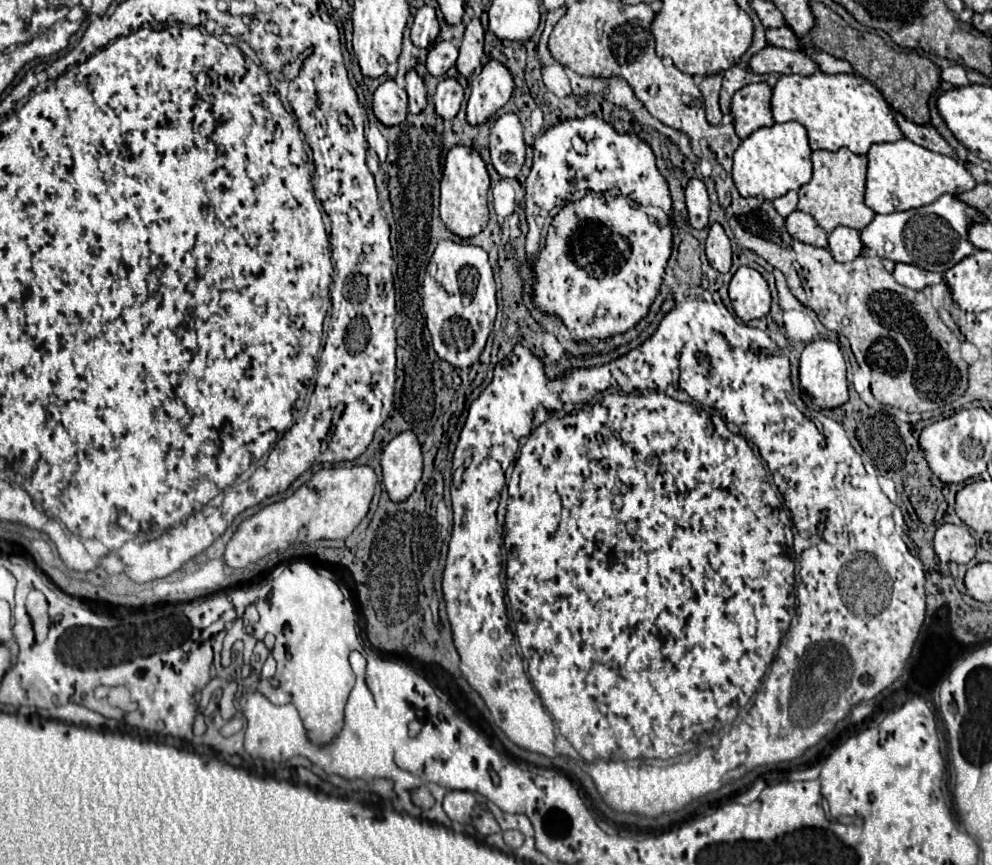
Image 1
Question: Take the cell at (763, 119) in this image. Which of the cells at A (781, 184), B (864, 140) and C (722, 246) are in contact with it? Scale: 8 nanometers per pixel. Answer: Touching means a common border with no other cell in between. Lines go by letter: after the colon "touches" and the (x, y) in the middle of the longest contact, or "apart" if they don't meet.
A: touches (757, 130)
B: touches (770, 104)
C: apart

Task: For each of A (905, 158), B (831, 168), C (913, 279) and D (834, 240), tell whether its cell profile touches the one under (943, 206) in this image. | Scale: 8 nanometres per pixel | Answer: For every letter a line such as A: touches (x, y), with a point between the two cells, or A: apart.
A: touches (918, 206)
B: touches (868, 224)
C: touches (920, 267)
D: touches (861, 239)

